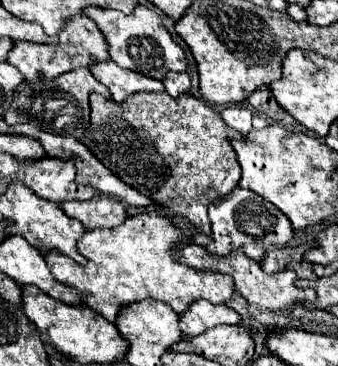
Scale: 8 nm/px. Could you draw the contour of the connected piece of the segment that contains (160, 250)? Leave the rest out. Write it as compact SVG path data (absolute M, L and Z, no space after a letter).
M141 211L127 217L119 227L85 231L85 235L77 241L77 251L87 259L87 265L73 263L71 257L59 253L57 249L47 251L43 257L59 283L77 289L81 301L109 321L115 321L121 305L143 299L163 301L179 315L197 299L225 303L233 295L229 275L197 271L181 265L173 251L179 243L181 233L169 219L163 219L153 211Z

